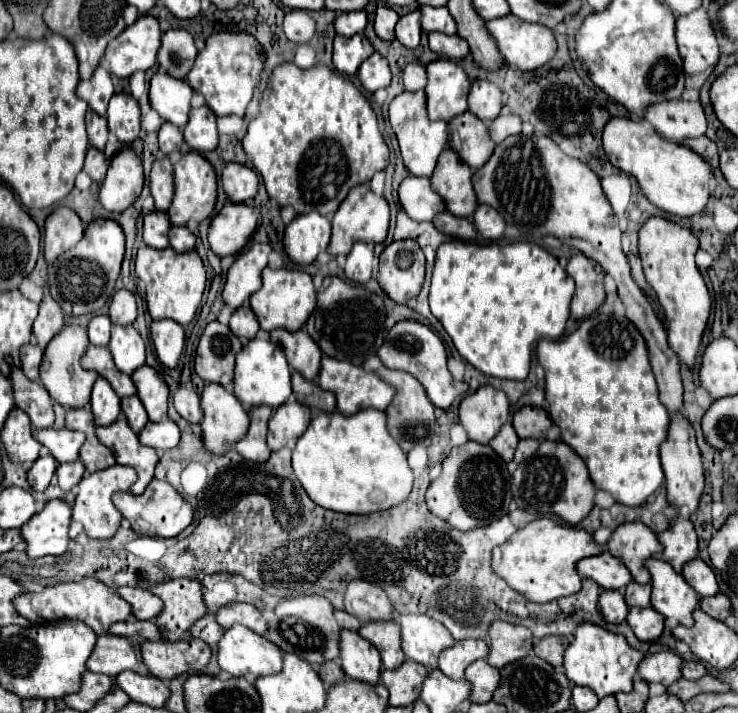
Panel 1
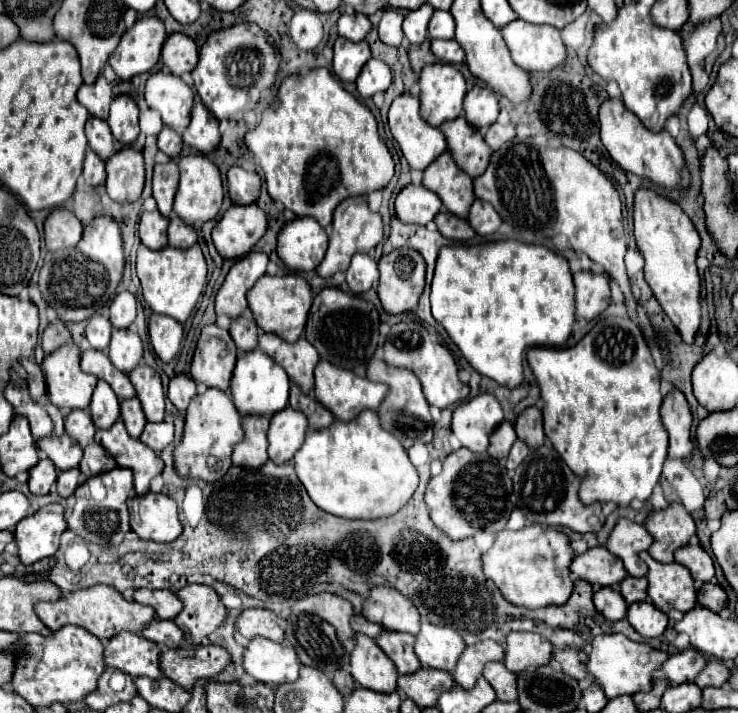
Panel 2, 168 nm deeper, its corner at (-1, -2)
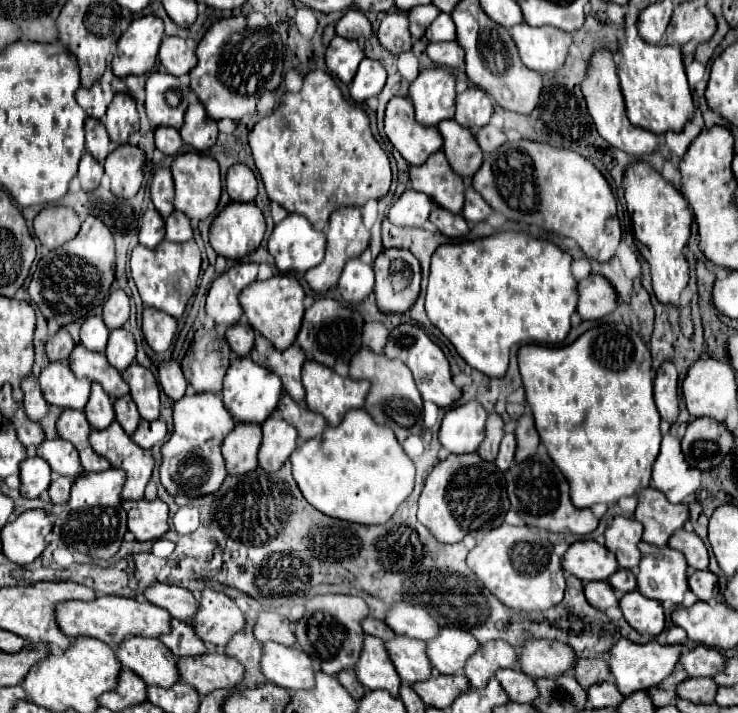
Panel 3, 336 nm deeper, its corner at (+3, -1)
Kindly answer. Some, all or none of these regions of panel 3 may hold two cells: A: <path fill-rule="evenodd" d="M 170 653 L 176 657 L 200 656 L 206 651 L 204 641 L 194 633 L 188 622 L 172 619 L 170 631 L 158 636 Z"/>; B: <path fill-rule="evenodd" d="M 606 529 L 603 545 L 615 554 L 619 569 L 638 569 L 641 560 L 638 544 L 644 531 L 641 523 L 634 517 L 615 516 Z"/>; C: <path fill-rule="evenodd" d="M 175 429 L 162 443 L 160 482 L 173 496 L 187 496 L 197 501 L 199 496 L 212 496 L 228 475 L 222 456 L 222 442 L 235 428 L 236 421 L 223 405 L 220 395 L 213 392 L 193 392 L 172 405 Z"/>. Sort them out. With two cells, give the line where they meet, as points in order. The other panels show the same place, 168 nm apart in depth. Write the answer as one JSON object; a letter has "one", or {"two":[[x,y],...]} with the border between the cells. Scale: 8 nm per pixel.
{"A":"one","B":"one","C":"one"}

